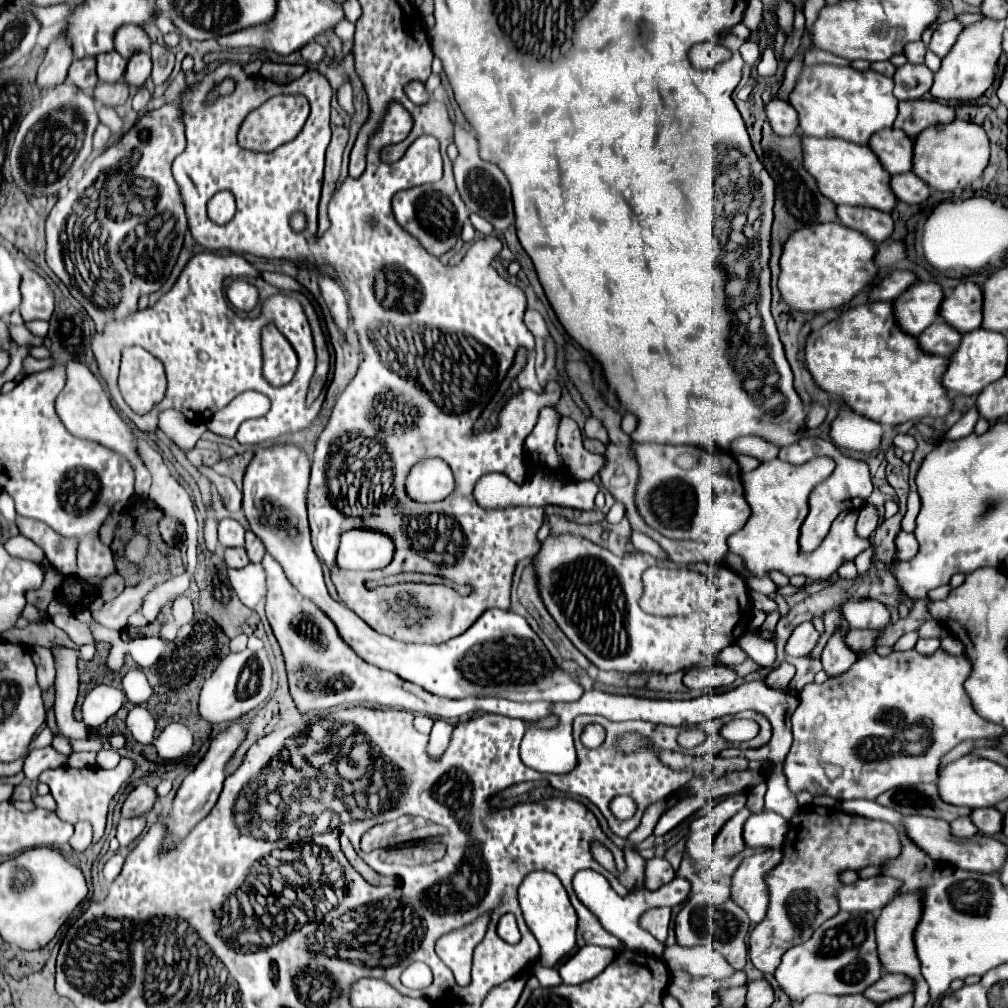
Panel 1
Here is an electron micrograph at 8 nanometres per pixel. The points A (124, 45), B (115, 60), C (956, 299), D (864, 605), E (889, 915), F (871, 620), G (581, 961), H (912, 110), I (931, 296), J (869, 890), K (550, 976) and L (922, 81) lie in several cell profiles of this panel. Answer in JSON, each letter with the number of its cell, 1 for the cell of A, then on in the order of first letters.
{"A":1,"B":2,"C":3,"D":4,"E":5,"F":4,"G":6,"H":7,"I":8,"J":9,"K":10,"L":11}

